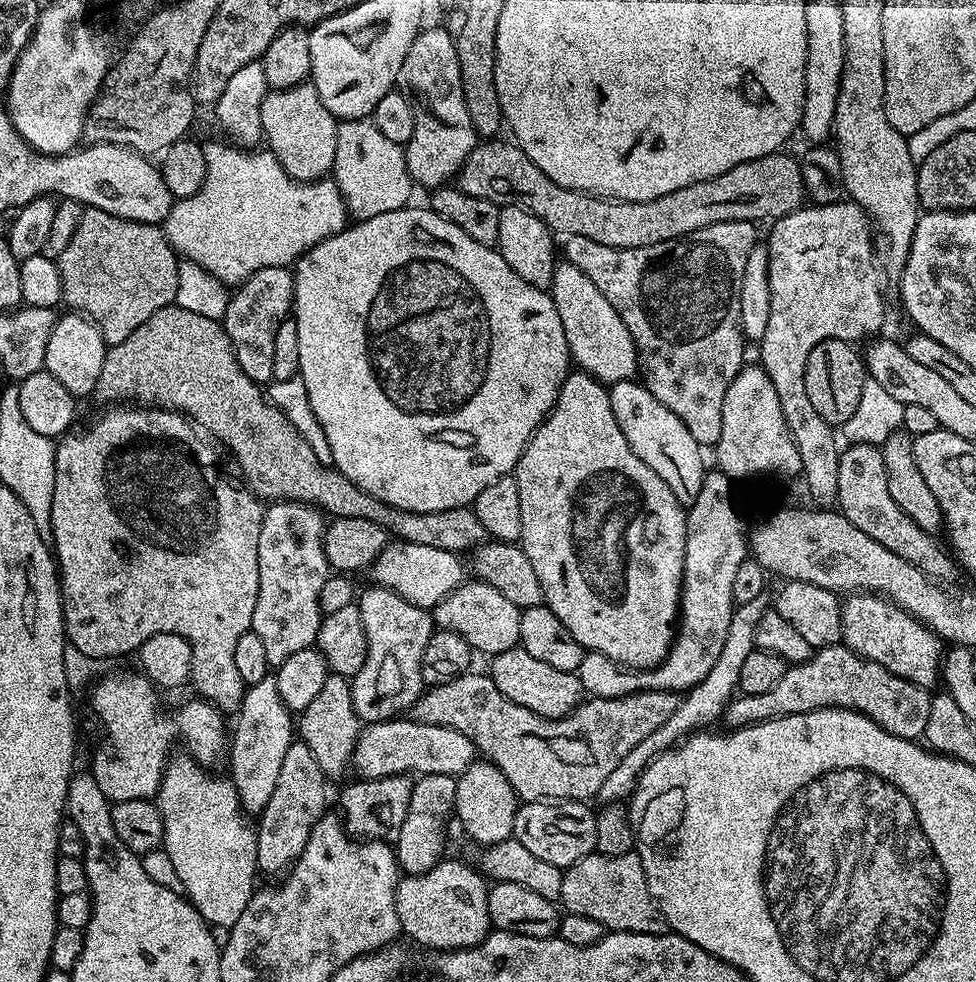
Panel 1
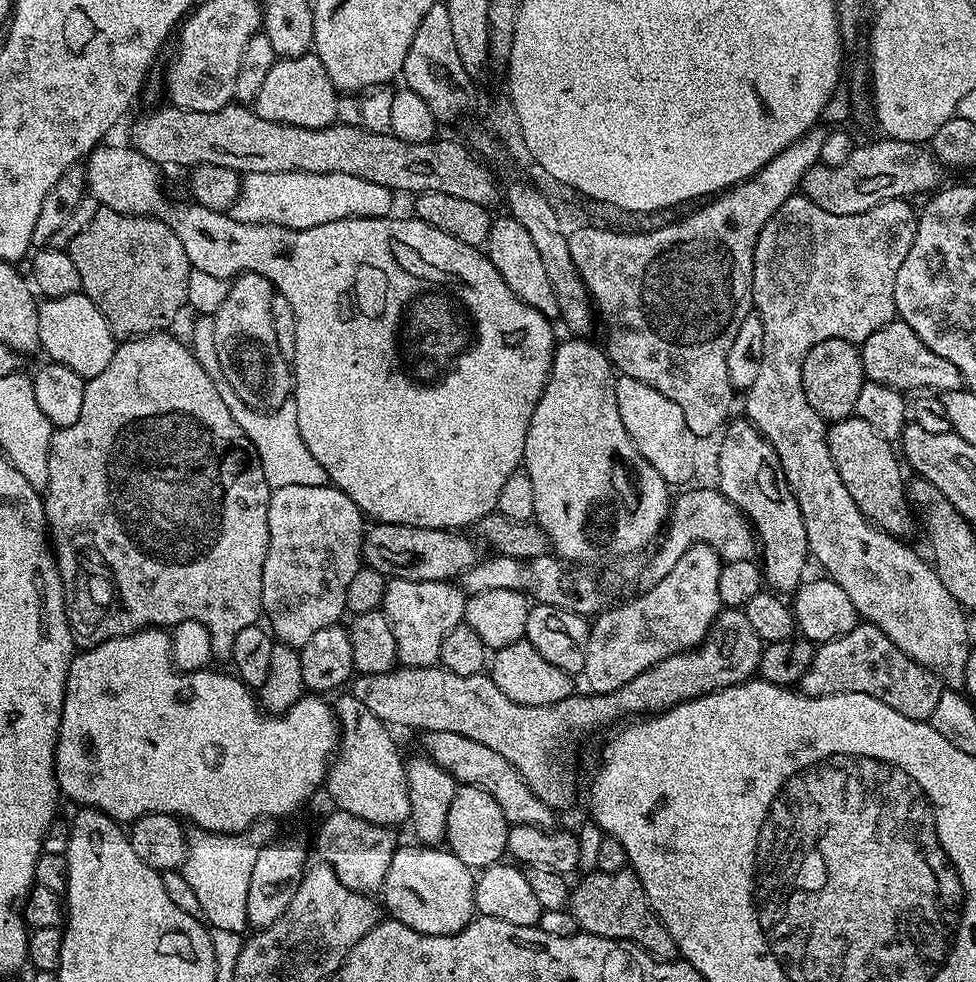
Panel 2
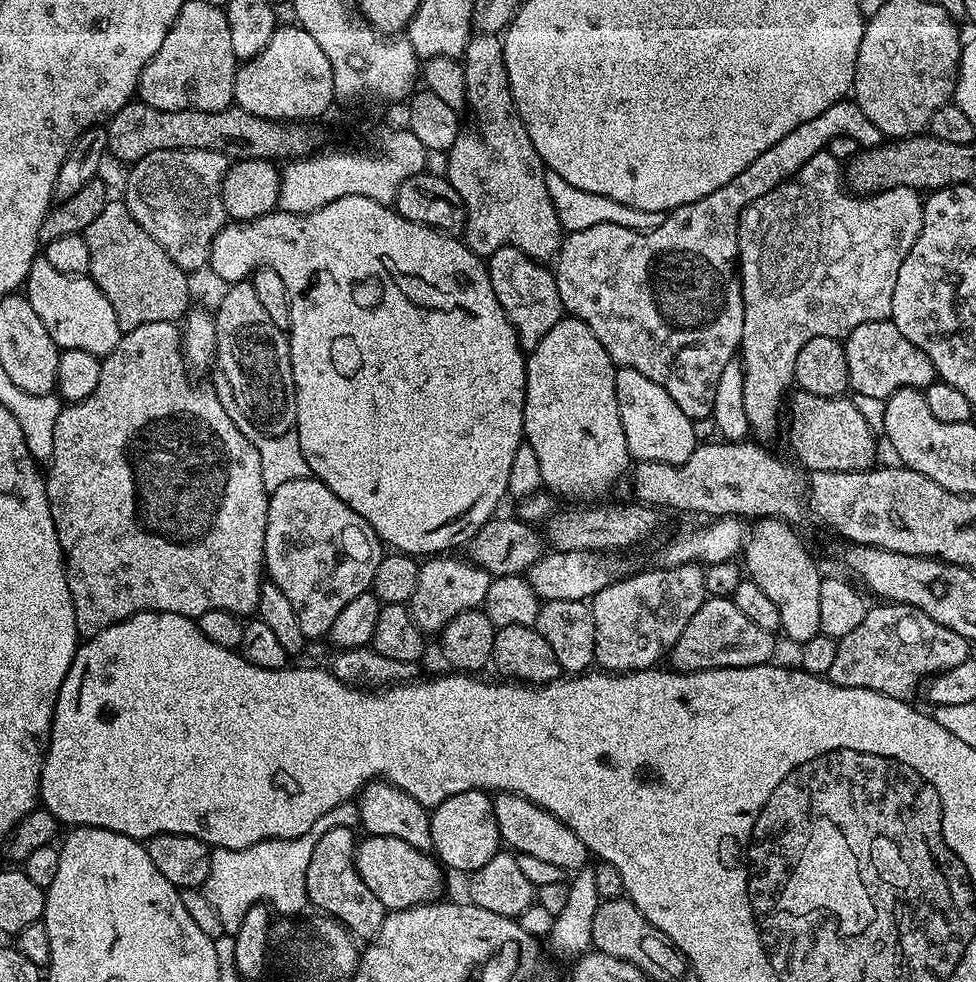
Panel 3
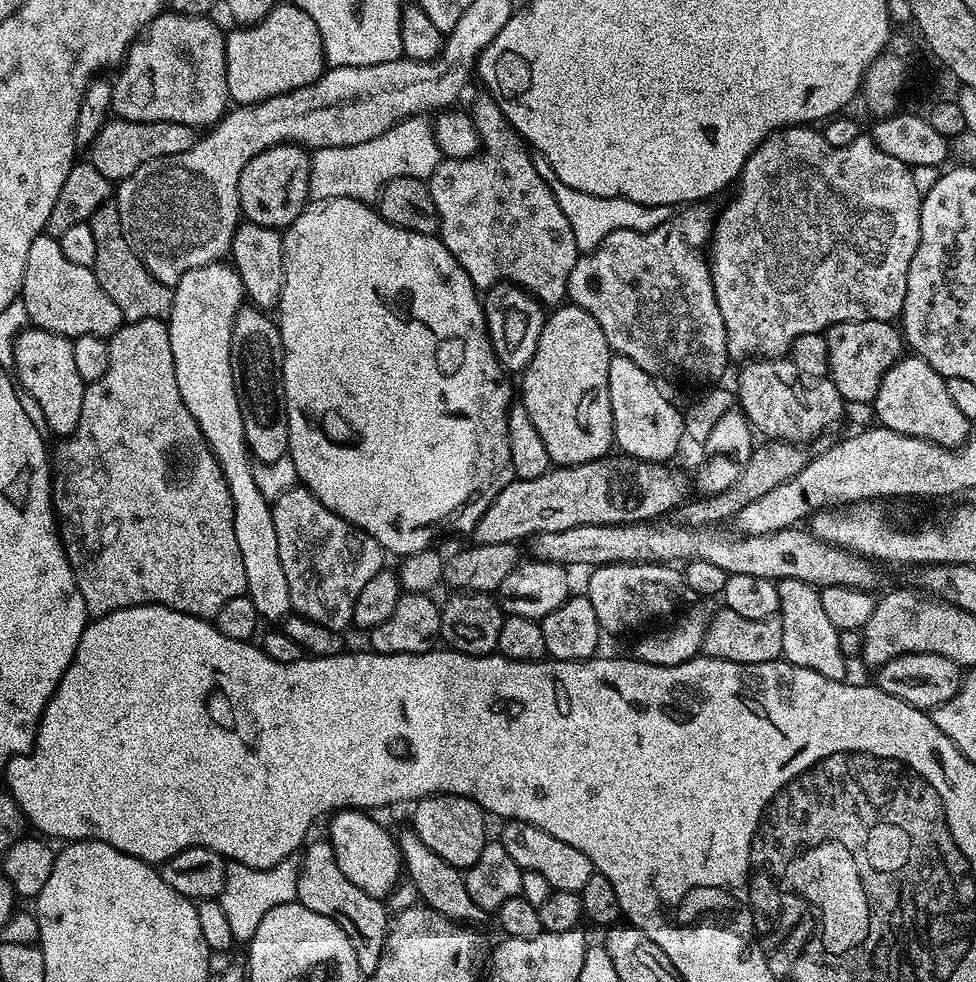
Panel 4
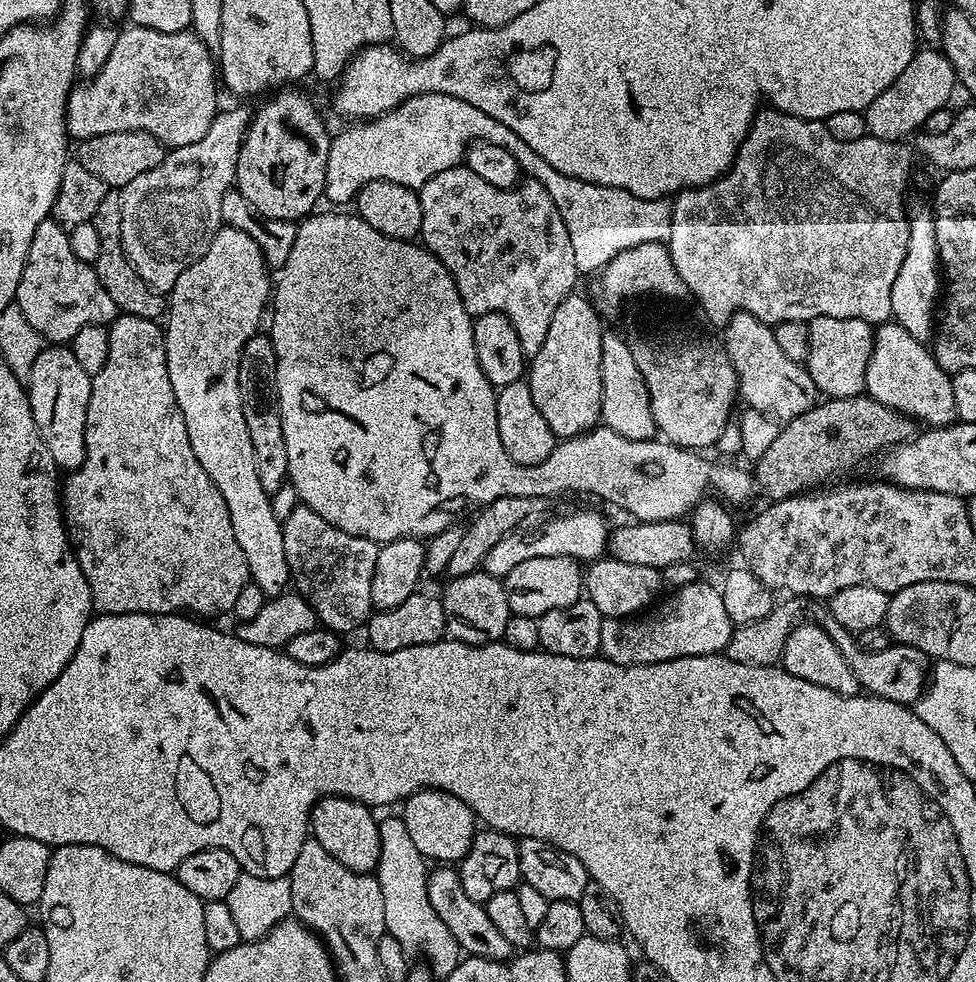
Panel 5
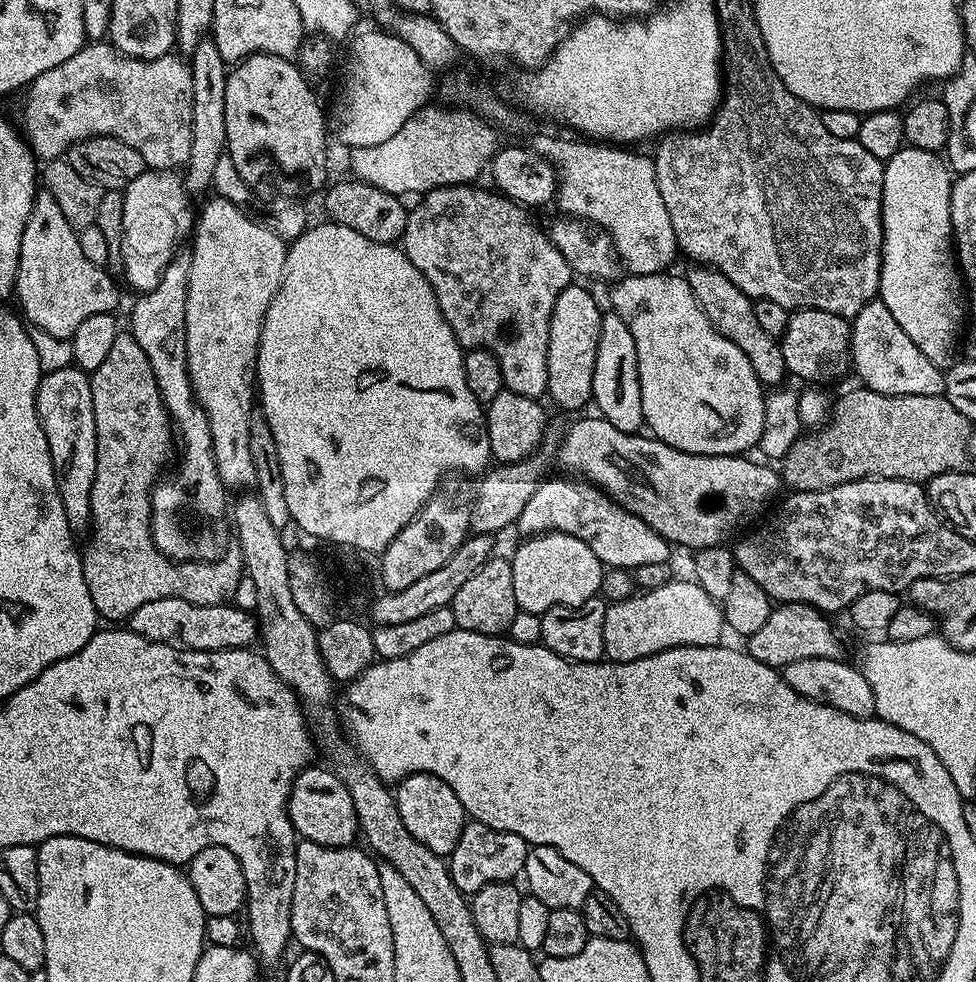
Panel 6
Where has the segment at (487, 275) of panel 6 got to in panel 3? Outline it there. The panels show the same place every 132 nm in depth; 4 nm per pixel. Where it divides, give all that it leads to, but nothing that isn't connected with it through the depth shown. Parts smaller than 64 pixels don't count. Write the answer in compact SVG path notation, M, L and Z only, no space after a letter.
M482 32L474 34L468 39L468 45L462 57L464 73L466 74L466 105L467 111L472 111L472 120L476 123L476 132L461 131L460 136L454 142L454 146L446 154L448 160L448 172L446 178L450 182L450 186L454 186L454 190L458 190L458 198L462 198L464 203L464 230L462 239L468 245L470 251L478 257L487 258L494 254L494 250L498 250L502 246L514 246L518 250L522 250L522 254L526 254L530 258L541 262L548 262L559 252L562 243L562 229L560 227L560 219L554 210L554 202L550 198L550 194L546 190L546 169L542 158L538 154L538 150L534 150L534 142L530 142L530 134L526 134L526 126L522 122L522 118L516 109L514 102L514 94L510 90L510 78L506 74L506 62L504 61L504 41L499 35Z

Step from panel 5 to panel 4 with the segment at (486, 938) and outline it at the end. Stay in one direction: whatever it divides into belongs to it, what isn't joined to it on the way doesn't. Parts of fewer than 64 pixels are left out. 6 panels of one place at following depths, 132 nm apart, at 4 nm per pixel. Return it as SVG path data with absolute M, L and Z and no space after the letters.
M404 826L400 834L398 832L398 845L403 863L406 865L407 879L414 886L423 907L442 914L455 924L480 926L486 919L486 913L478 907L474 898L470 898L470 890L466 890L464 872L461 869L450 866L445 860L438 858L438 854L434 854L434 850L430 850L430 846L426 846L410 826Z

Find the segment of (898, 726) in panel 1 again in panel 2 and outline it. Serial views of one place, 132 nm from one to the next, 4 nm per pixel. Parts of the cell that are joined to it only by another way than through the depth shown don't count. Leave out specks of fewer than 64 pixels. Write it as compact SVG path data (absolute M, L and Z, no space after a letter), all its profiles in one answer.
M867 622L857 623L850 634L842 634L815 649L809 668L798 685L805 696L829 696L830 694L870 694L878 702L886 702L890 710L906 714L925 722L931 721L934 706L945 692L940 679L918 662L904 654L878 626Z

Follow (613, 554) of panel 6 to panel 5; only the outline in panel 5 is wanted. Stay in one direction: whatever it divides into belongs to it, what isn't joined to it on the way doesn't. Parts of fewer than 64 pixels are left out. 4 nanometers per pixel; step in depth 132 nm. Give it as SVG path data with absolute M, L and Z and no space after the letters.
M576 508L573 512L562 513L561 516L535 520L515 528L510 534L506 534L506 538L502 538L502 542L494 542L494 546L490 546L490 554L486 554L484 559L483 571L503 578L510 574L510 570L514 570L514 566L530 562L530 558L570 558L591 562L605 555L610 524L604 521L602 513L591 512L588 508Z

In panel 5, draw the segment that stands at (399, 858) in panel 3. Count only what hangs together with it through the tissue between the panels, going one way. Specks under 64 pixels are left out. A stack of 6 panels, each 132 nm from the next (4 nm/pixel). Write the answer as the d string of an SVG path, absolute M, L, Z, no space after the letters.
M323 796L312 808L310 836L342 866L355 872L375 873L379 862L380 825L377 817L372 817L373 809L345 796Z

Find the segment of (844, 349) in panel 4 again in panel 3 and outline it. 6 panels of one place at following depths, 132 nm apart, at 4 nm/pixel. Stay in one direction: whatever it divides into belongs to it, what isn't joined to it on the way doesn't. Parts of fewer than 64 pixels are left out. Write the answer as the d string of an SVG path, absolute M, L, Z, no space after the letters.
M891 319L879 320L878 322L862 322L862 326L854 326L854 330L849 332L842 340L846 350L846 370L848 371L848 386L855 394L866 395L873 398L887 400L889 396L894 395L903 388L925 389L931 384L936 383L938 377L930 358L898 330L898 326L893 324Z

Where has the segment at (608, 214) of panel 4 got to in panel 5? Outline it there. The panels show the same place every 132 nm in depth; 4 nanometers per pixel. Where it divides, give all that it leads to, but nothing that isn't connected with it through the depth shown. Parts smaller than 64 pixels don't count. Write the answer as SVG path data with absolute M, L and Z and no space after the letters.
M485 112L478 114L478 134L481 140L494 142L494 146L502 146L502 150L510 150L521 169L531 179L546 186L550 198L554 198L554 206L558 206L558 214L562 214L562 222L566 222L566 234L570 234L577 273L599 273L600 269L608 265L610 258L630 246L638 246L642 242L667 241L672 221L672 210L667 199L647 200L621 188L598 186L570 178L554 170L546 158L534 154L534 150L530 150L530 146L526 146L526 142L522 142L522 138L510 130L510 126L502 126L502 122L490 118L490 114Z

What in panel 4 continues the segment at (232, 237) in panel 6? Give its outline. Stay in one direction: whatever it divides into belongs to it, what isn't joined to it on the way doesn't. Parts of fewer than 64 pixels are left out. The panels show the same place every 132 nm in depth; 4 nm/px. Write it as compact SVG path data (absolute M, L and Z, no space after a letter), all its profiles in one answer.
M217 262L198 266L198 270L186 270L182 278L174 286L172 293L172 309L167 318L170 350L174 354L174 374L178 378L178 390L182 394L182 402L186 402L186 410L194 414L194 422L204 435L208 449L214 454L222 474L226 478L226 486L230 490L234 506L234 539L238 542L238 551L242 553L242 566L246 566L246 595L253 600L254 607L261 621L283 621L292 612L290 602L290 586L286 586L286 573L282 570L282 562L278 559L278 534L274 530L272 505L258 490L258 482L254 482L254 460L248 451L248 443L244 437L244 423L240 399L234 386L234 374L230 362L230 342L234 318L245 303L244 287L236 269L228 262Z

